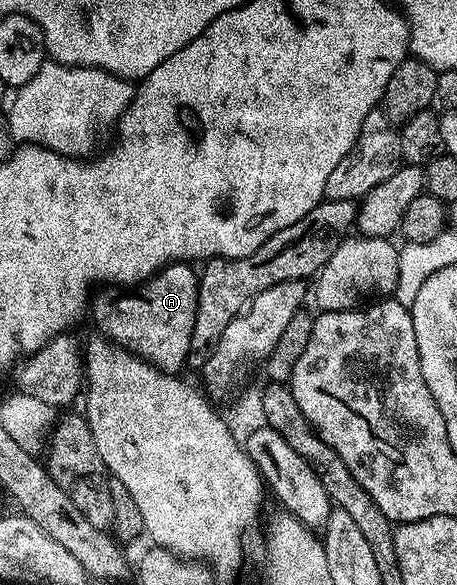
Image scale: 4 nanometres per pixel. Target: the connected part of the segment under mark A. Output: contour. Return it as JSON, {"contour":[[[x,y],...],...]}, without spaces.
{"contour":[[[174,262],[156,272],[150,280],[136,286],[105,286],[100,289],[102,292],[94,291],[91,296],[91,312],[93,308],[93,320],[101,331],[98,333],[119,347],[134,352],[140,360],[145,360],[160,372],[180,373],[180,368],[186,367],[185,358],[191,342],[191,330],[195,330],[197,281],[189,262]]]}

